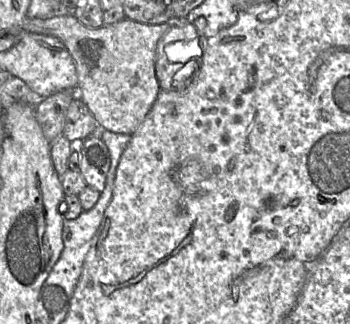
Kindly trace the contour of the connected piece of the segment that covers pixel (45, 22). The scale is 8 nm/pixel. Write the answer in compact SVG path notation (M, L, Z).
M73 15L46 19L28 18L21 26L27 32L54 36L64 43L75 62L78 97L88 106L100 128L129 135L140 127L161 90L155 71L155 59L158 42L168 27L169 22L145 24L125 18L115 24L89 28Z

